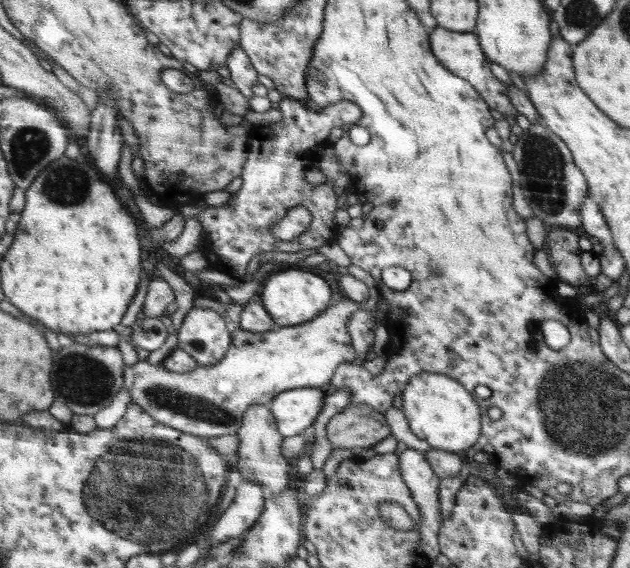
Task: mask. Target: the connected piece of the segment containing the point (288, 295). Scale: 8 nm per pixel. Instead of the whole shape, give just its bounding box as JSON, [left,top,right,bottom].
[262,268,330,327]

